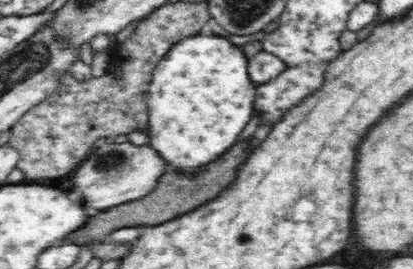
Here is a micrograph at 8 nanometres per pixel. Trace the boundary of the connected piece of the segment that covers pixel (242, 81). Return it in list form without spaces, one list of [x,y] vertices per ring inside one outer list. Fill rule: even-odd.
[[[191,37],[191,41],[181,41],[162,57],[151,77],[148,106],[149,145],[175,169],[195,175],[205,165],[221,157],[229,147],[233,147],[243,133],[245,125],[253,115],[253,103],[256,99],[256,85],[251,83],[247,73],[247,59],[223,37]]]

